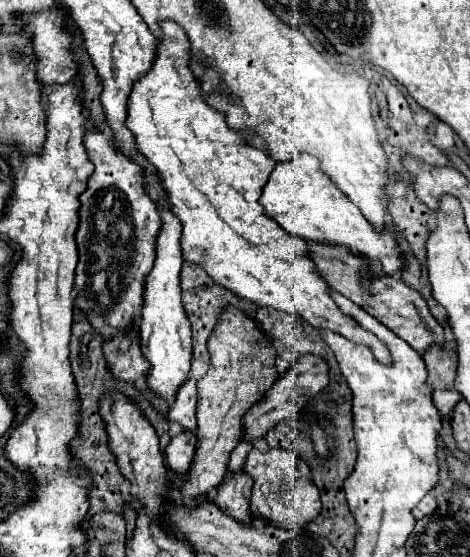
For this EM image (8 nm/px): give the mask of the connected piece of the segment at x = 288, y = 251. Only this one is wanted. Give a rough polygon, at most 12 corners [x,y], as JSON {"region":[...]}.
{"region":[[160,21],[126,127],[184,261],[258,307],[388,349],[260,205],[276,161],[208,107]]}

